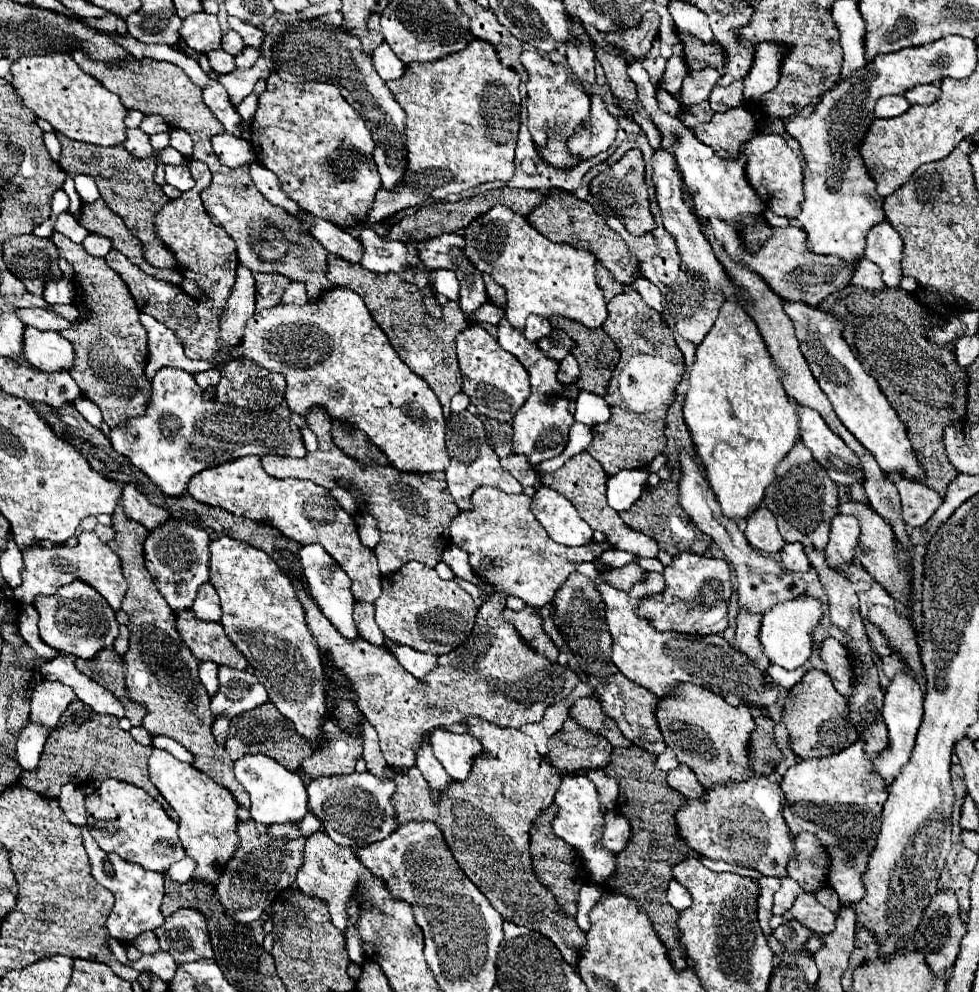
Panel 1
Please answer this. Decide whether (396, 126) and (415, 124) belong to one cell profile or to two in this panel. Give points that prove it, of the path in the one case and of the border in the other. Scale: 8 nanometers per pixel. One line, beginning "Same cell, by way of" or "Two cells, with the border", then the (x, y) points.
Two cells, with the border (381, 188), (394, 192), (395, 188), (398, 188), (403, 183), (403, 178), (408, 168), (406, 111), (396, 101), (386, 82)

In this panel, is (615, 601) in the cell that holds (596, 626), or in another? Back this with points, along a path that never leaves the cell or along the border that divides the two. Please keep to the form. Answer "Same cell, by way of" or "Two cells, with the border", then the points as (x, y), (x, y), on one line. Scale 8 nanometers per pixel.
Two cells, with the border (576, 572), (587, 575), (590, 578), (605, 605), (604, 617), (610, 635), (612, 635), (614, 665), (618, 667), (624, 677), (646, 689)

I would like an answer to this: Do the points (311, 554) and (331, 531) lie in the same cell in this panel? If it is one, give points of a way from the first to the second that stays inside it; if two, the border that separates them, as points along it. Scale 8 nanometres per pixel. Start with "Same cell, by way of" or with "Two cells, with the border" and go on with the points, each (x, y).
Two cells, with the border (303, 546), (320, 544), (326, 549), (342, 566), (342, 569), (346, 571), (348, 577), (350, 577), (351, 592), (355, 601)

